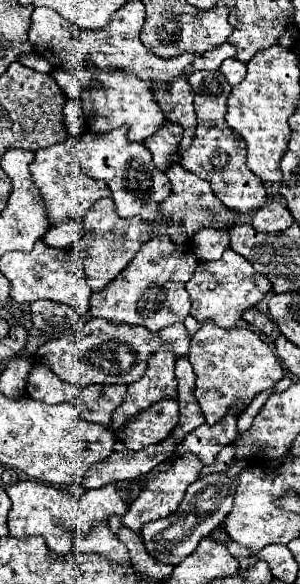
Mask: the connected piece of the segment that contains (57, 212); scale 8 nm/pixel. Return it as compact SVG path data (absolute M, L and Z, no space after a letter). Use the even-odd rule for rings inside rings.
M69 137L65 143L57 143L51 147L43 147L41 151L35 151L35 157L31 163L33 183L37 185L41 197L45 199L51 225L65 221L65 219L83 219L83 215L93 207L93 203L97 199L111 195L105 181L89 179L81 171L79 163L77 163L75 147L77 147L77 141L73 137Z

